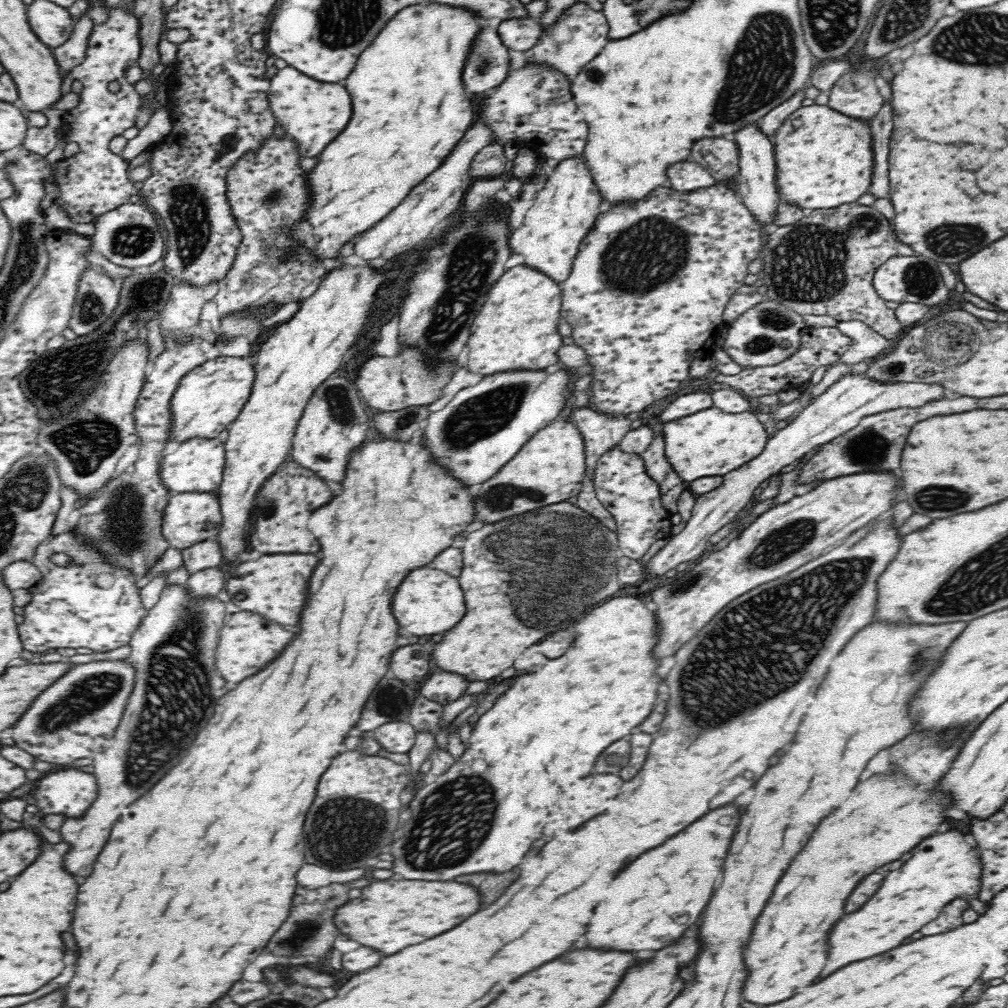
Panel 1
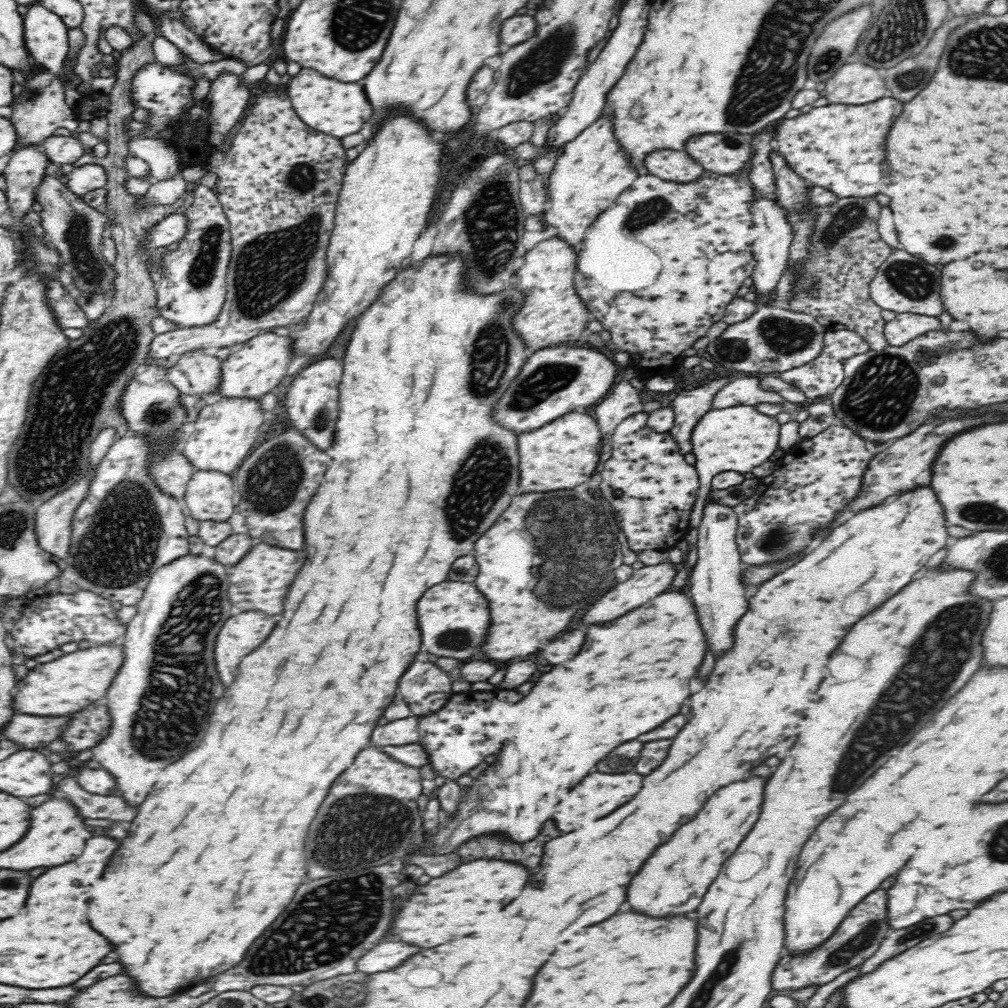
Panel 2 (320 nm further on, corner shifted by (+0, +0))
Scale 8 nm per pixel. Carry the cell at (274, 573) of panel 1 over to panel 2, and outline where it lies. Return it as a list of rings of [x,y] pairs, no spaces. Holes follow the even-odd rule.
[[[258,544],[254,546],[238,564],[228,568],[230,588],[228,596],[234,606],[240,610],[262,610],[266,614],[282,614],[282,604],[288,594],[288,586],[296,578],[298,570],[306,562],[304,550],[286,550],[286,548],[274,548],[270,544]]]

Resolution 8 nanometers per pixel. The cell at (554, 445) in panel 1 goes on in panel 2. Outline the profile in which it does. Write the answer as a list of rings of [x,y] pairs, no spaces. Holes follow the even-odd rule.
[[[573,411],[534,432],[518,436],[522,492],[548,492],[560,488],[585,487],[601,465],[603,434],[590,414]]]

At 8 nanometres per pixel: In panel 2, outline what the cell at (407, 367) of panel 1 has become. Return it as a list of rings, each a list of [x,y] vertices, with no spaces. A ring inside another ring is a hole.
[[[458,252],[444,256],[426,256],[421,264],[412,264],[406,270],[400,270],[396,278],[378,292],[378,302],[370,304],[370,308],[366,308],[356,319],[342,359],[340,413],[334,444],[330,446],[330,450],[326,450],[332,456],[332,466],[326,470],[324,484],[318,488],[304,514],[308,558],[284,600],[284,620],[276,624],[274,632],[262,646],[258,646],[254,652],[250,652],[250,656],[242,660],[238,678],[218,700],[210,716],[210,726],[204,742],[182,756],[182,760],[162,770],[160,780],[140,804],[138,816],[132,822],[128,836],[122,840],[122,848],[110,858],[106,872],[102,872],[102,876],[90,886],[90,898],[86,900],[88,922],[94,930],[98,930],[114,944],[114,950],[120,956],[120,964],[126,964],[124,974],[132,976],[138,982],[138,990],[143,994],[168,996],[204,977],[212,977],[224,972],[226,968],[232,968],[244,958],[254,940],[290,904],[294,892],[306,876],[304,840],[320,804],[324,802],[334,780],[354,762],[356,754],[368,746],[374,726],[394,700],[400,676],[414,662],[414,656],[420,650],[422,638],[416,618],[418,598],[428,588],[449,580],[448,572],[452,570],[453,562],[460,556],[470,555],[474,542],[500,518],[500,514],[508,508],[510,500],[520,490],[518,436],[516,432],[506,430],[498,422],[494,422],[492,412],[494,404],[502,396],[502,388],[506,388],[506,384],[510,384],[510,380],[520,374],[524,362],[528,360],[528,348],[512,328],[512,318],[524,306],[525,294],[517,286],[510,286],[500,294],[490,296],[466,290],[466,268],[462,262],[464,260],[462,256],[458,256]]]

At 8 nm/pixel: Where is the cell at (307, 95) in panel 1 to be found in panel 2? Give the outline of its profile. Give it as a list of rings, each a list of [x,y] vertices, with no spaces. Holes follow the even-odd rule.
[[[300,70],[288,84],[288,96],[296,110],[296,114],[315,131],[324,132],[336,138],[344,138],[348,134],[356,134],[362,130],[364,122],[370,120],[374,108],[366,98],[366,92],[360,84],[346,84],[338,80],[330,80],[314,70]]]

